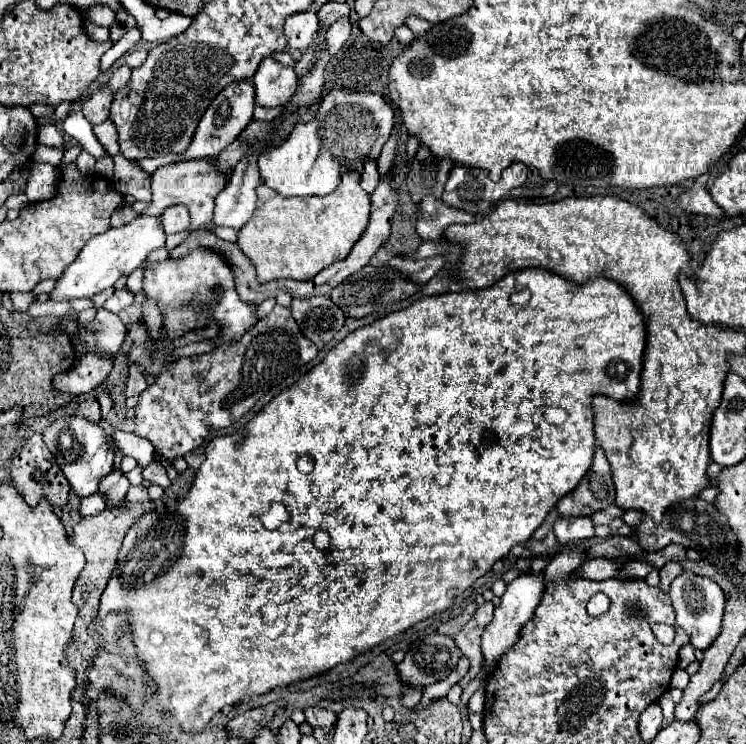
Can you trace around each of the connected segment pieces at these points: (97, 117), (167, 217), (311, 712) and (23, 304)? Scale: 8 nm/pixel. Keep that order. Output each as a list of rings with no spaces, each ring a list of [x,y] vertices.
[[[107,84],[101,90],[93,92],[93,96],[87,102],[83,102],[83,116],[87,118],[87,122],[93,126],[105,122],[109,118],[111,100],[113,100],[113,96],[111,96],[111,90]]]
[[[181,204],[169,206],[163,212],[163,228],[165,228],[167,234],[187,230],[189,228],[189,210],[185,206],[181,206]]]
[[[307,708],[305,710],[307,724],[311,728],[333,728],[335,726],[335,714],[323,708]]]
[[[11,292],[11,294],[9,294],[9,298],[11,298],[13,306],[15,306],[17,310],[21,310],[21,312],[25,312],[25,310],[27,310],[27,306],[35,300],[35,296],[33,296],[31,292]]]

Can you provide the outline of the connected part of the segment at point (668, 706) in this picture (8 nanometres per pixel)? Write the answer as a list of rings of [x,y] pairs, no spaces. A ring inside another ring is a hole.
[[[665,692],[665,696],[661,696],[659,704],[661,704],[661,708],[663,708],[665,724],[673,722],[673,710],[675,710],[675,704],[673,704],[673,700],[671,700],[671,694],[669,694],[669,692]]]

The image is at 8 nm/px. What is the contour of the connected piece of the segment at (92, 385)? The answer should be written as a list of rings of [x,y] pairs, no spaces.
[[[87,352],[77,360],[69,372],[57,374],[53,378],[53,388],[61,394],[73,396],[89,396],[103,384],[113,368],[113,356],[97,356],[97,352]]]

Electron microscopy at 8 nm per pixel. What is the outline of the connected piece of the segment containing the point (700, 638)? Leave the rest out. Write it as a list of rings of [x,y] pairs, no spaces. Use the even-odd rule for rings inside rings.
[[[683,571],[673,582],[669,588],[669,596],[673,600],[673,608],[677,614],[677,626],[683,628],[689,638],[693,648],[705,650],[711,646],[711,642],[717,638],[719,630],[721,630],[721,618],[723,618],[723,608],[725,608],[725,594],[719,588],[719,584],[715,584],[709,578],[699,578],[699,575],[693,575],[688,571]]]

